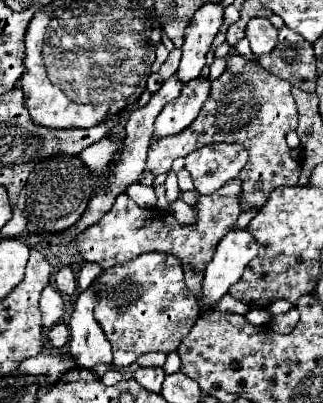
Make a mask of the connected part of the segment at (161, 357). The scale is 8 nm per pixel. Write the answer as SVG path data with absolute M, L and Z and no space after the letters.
M151 352L147 353L147 355L141 355L141 357L137 359L137 365L139 365L139 367L163 367L166 359L167 355L164 353Z

